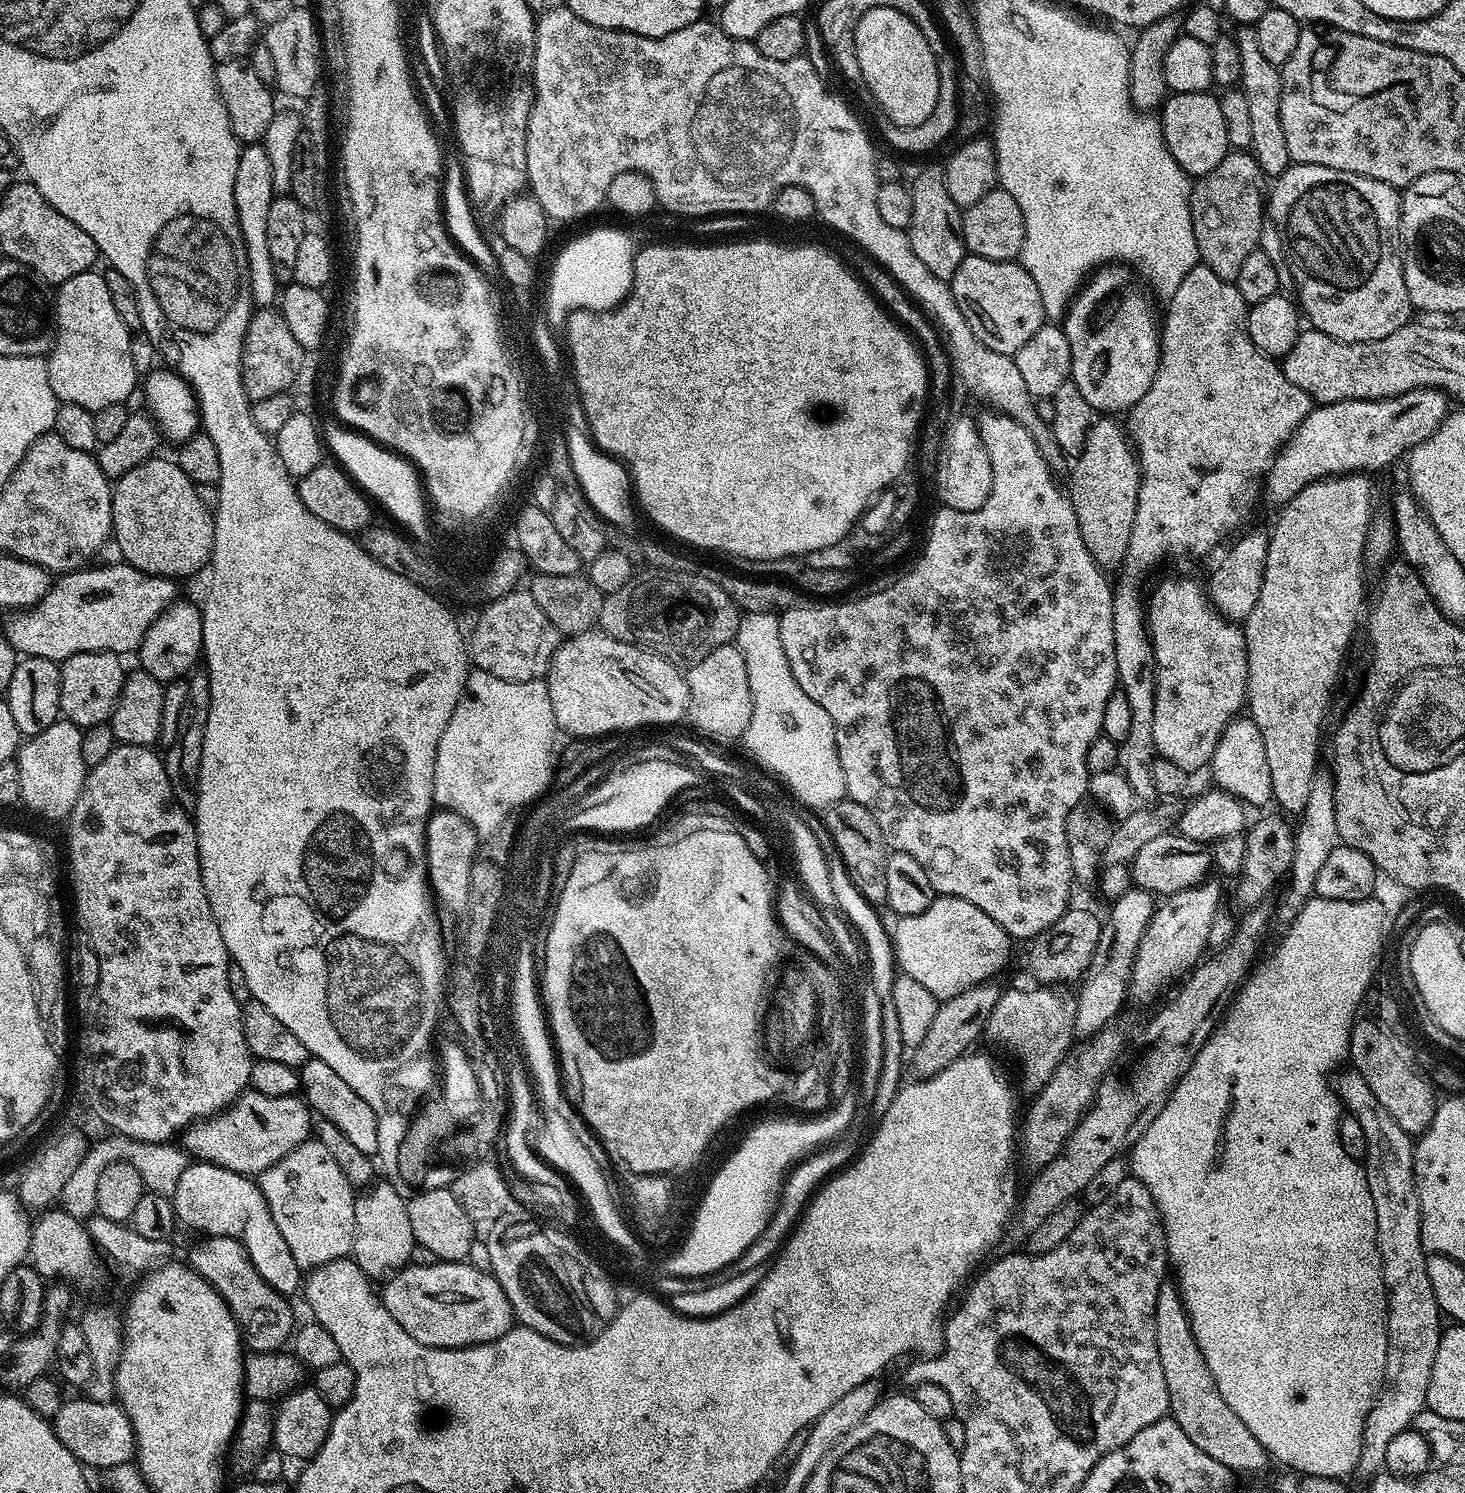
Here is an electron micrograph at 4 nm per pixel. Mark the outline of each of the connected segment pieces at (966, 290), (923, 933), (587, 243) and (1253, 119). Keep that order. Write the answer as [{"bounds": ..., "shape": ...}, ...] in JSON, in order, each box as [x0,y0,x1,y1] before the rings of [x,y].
[{"bounds":[950,254,1046,356],"shape":[[[968,254],[950,283],[966,322],[970,322],[970,330],[974,330],[976,337],[990,346],[990,350],[1012,356],[1046,322],[1042,294],[1038,294],[1034,278],[1030,278],[1019,262],[994,262],[990,258]]]},{"bounds":[890,895,1013,1001],"shape":[[[937,895],[930,902],[930,906],[922,910],[922,914],[901,916],[895,922],[896,929],[892,928],[890,935],[899,971],[926,986],[926,990],[930,990],[930,994],[934,994],[939,1001],[954,998],[964,990],[970,990],[971,987],[998,977],[996,975],[1007,966],[1008,959],[1012,956],[1013,937],[1006,930],[1002,930],[1002,926],[998,926],[998,922],[994,922],[994,918],[986,914],[986,910],[962,898]]]},{"bounds":[546,228,638,321],"shape":[[[596,228],[576,236],[556,256],[548,276],[546,312],[553,321],[567,321],[573,312],[607,312],[619,308],[632,290],[638,244],[620,228]]]},{"bounds":[1234,26,1290,178],"shape":[[[1244,26],[1237,32],[1240,33],[1235,34],[1234,41],[1237,50],[1240,51],[1238,84],[1248,100],[1250,108],[1250,134],[1252,135],[1250,151],[1256,160],[1256,165],[1260,167],[1261,173],[1265,177],[1275,178],[1281,176],[1290,166],[1286,138],[1282,135],[1280,122],[1280,68],[1262,58],[1262,52],[1258,50],[1255,27]]]}]

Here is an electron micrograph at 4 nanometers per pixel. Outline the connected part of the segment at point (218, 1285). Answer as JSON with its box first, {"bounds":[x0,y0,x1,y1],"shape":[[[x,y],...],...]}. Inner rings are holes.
{"bounds":[186,1236,294,1352],"shape":[[[204,1236],[189,1250],[186,1263],[206,1282],[210,1282],[210,1286],[214,1286],[214,1290],[218,1290],[218,1294],[226,1302],[226,1306],[230,1306],[232,1317],[240,1326],[242,1339],[252,1352],[279,1352],[291,1341],[294,1323],[292,1324],[292,1308],[288,1305],[289,1297],[276,1292],[264,1281],[262,1274],[258,1274],[258,1270],[254,1270],[254,1262],[250,1262],[246,1250],[241,1246],[239,1240],[229,1236]]]}

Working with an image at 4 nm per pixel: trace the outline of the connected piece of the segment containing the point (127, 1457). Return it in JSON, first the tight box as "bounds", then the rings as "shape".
{"bounds":[50,1398,136,1470],"shape":[[[87,1398],[65,1399],[58,1414],[51,1416],[50,1423],[58,1442],[62,1442],[62,1446],[66,1446],[85,1469],[107,1470],[129,1463],[136,1455],[136,1435],[130,1418],[119,1403],[103,1404]]]}

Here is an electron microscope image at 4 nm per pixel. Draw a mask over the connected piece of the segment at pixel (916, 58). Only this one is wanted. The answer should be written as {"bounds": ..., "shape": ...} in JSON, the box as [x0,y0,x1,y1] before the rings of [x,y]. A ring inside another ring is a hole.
{"bounds":[852,8,942,128],"shape":[[[884,8],[867,10],[866,14],[862,14],[862,18],[858,18],[852,43],[855,67],[857,69],[860,67],[860,76],[864,79],[865,86],[872,91],[872,96],[880,103],[881,110],[892,119],[891,123],[897,128],[913,128],[926,122],[926,118],[930,118],[938,102],[942,73],[936,65],[934,48],[927,44],[918,26],[898,10]]]}

